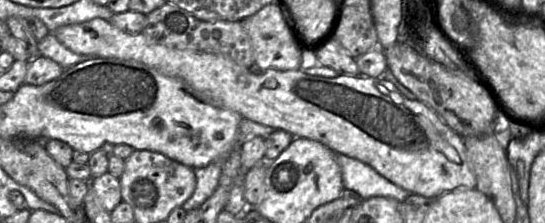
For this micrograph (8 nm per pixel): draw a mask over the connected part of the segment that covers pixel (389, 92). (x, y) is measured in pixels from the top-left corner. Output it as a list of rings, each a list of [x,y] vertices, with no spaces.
[[[103,18],[68,24],[53,32],[57,40],[76,54],[94,58],[134,60],[169,77],[178,77],[190,85],[209,104],[233,110],[253,122],[282,129],[295,137],[321,142],[333,152],[357,159],[372,167],[381,176],[411,194],[436,199],[452,191],[471,190],[476,178],[468,162],[463,137],[452,130],[426,103],[407,99],[391,82],[364,75],[341,74],[335,78],[308,75],[301,70],[261,71],[256,64],[245,68],[219,54],[179,50],[156,44],[142,33],[132,34],[113,26]]]

